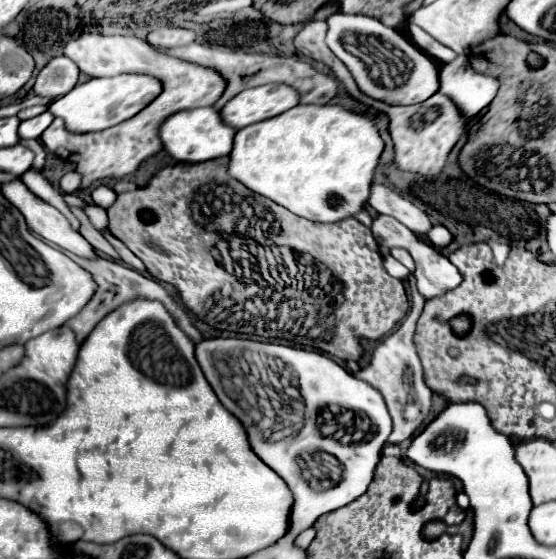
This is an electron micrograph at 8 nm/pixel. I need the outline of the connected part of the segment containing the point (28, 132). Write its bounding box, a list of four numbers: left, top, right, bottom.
[18,111,54,139]

